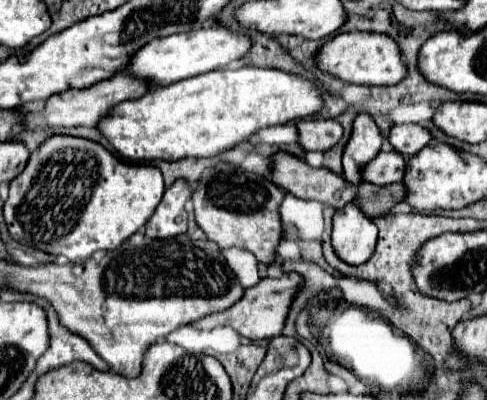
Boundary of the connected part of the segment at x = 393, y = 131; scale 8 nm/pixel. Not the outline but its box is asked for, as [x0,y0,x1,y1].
[388,124,432,158]

